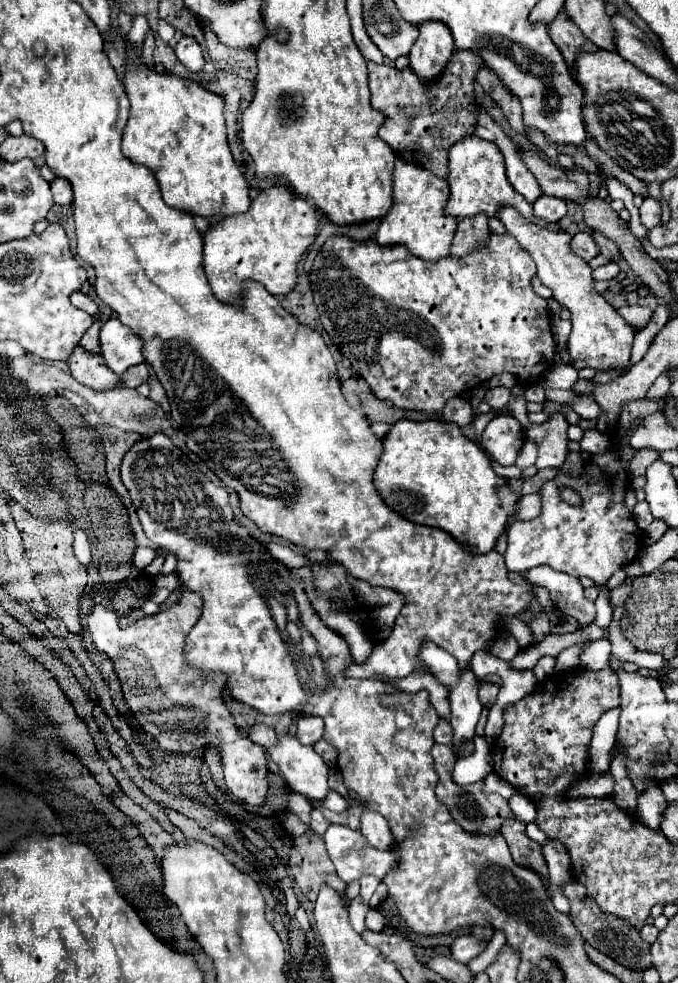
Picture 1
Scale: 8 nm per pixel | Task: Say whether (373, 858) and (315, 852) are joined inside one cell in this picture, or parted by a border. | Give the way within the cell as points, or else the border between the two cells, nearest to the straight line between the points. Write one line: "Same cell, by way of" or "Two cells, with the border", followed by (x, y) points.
Two cells, with the border (323, 836), (327, 853), (335, 866), (337, 875), (346, 884)

